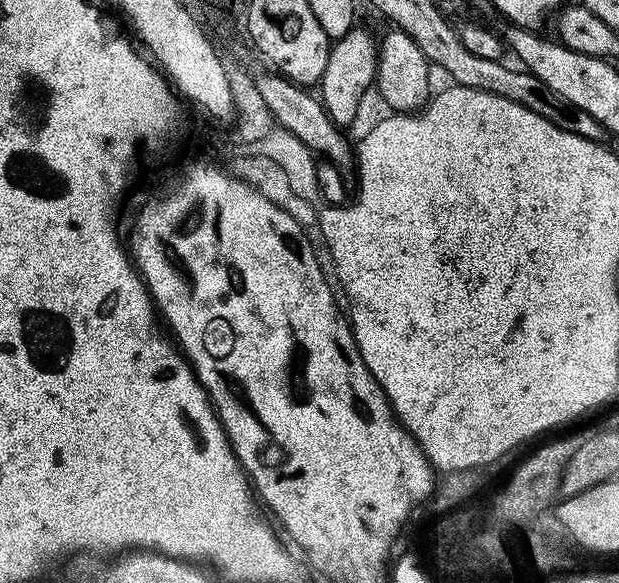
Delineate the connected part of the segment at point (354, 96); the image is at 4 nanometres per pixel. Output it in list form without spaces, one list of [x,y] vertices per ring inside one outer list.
[[[356,25],[330,48],[328,65],[322,74],[320,98],[332,121],[343,129],[349,128],[349,123],[357,117],[366,90],[369,87],[371,90],[375,86],[378,73],[378,45],[377,38],[373,39],[362,25]]]

